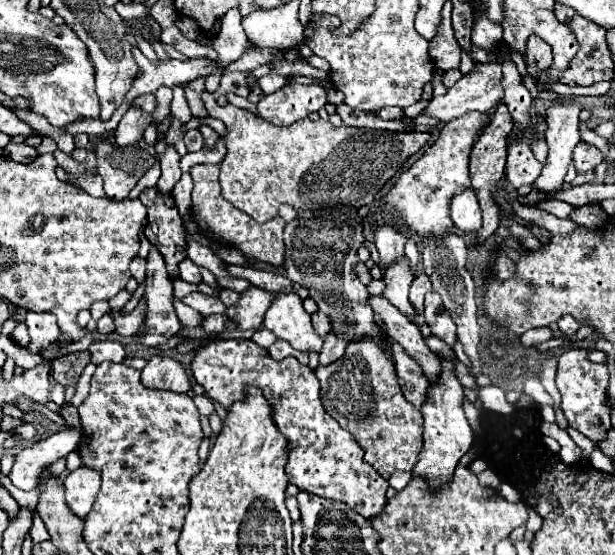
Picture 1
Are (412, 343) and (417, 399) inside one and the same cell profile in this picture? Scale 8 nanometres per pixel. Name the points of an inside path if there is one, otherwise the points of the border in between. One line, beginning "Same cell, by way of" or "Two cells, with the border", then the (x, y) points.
Two cells, with the border (389, 341), (396, 341), (399, 345), (402, 345), (402, 348), (422, 367), (422, 372), (425, 372), (430, 382)

